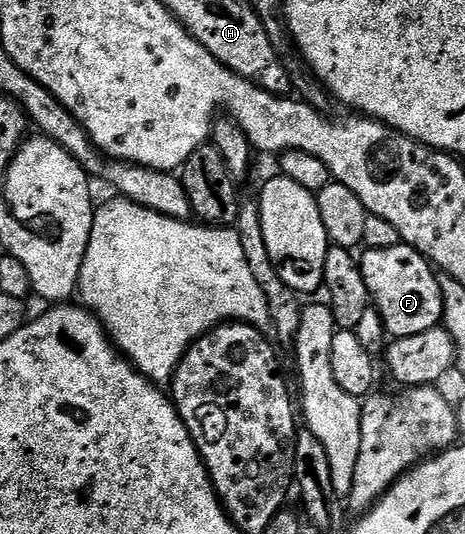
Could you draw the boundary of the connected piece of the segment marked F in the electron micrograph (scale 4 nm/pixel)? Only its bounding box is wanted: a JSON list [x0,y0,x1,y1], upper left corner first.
[359,242,444,338]

